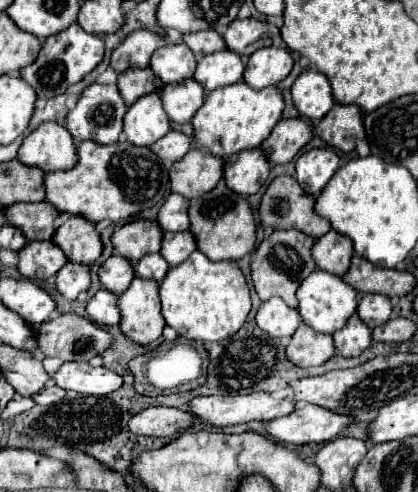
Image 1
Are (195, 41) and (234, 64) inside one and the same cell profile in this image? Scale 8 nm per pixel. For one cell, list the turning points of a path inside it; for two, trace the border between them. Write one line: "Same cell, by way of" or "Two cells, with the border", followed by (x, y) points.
Two cells, with the border (198, 57), (209, 55), (210, 53), (215, 53), (218, 51), (225, 51), (227, 48)

